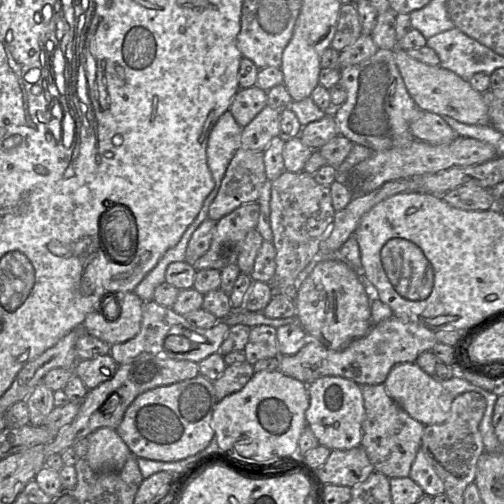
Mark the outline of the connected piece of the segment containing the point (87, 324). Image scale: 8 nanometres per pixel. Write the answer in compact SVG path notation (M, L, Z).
M134 291L115 293L119 302L118 315L108 318L101 309L88 313L83 324L84 333L110 344L126 342L140 331L144 301Z

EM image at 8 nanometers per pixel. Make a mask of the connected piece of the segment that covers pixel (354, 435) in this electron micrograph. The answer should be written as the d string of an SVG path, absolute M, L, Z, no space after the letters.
M325 376L308 384L308 392L309 407L305 419L319 444L331 451L361 446L365 407L360 385L347 378Z

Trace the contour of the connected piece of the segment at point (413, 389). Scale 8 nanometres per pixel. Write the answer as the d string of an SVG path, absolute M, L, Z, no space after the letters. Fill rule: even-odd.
M416 362L395 365L383 383L388 395L413 419L424 426L441 424L450 415L453 398L439 381L425 373Z

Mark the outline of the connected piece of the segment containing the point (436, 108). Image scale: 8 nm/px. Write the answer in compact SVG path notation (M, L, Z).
M397 47L394 51L395 62L406 89L420 110L449 116L464 124L490 125L488 106L483 94L476 91L469 81L440 65L430 66L413 59L407 55L406 50Z

